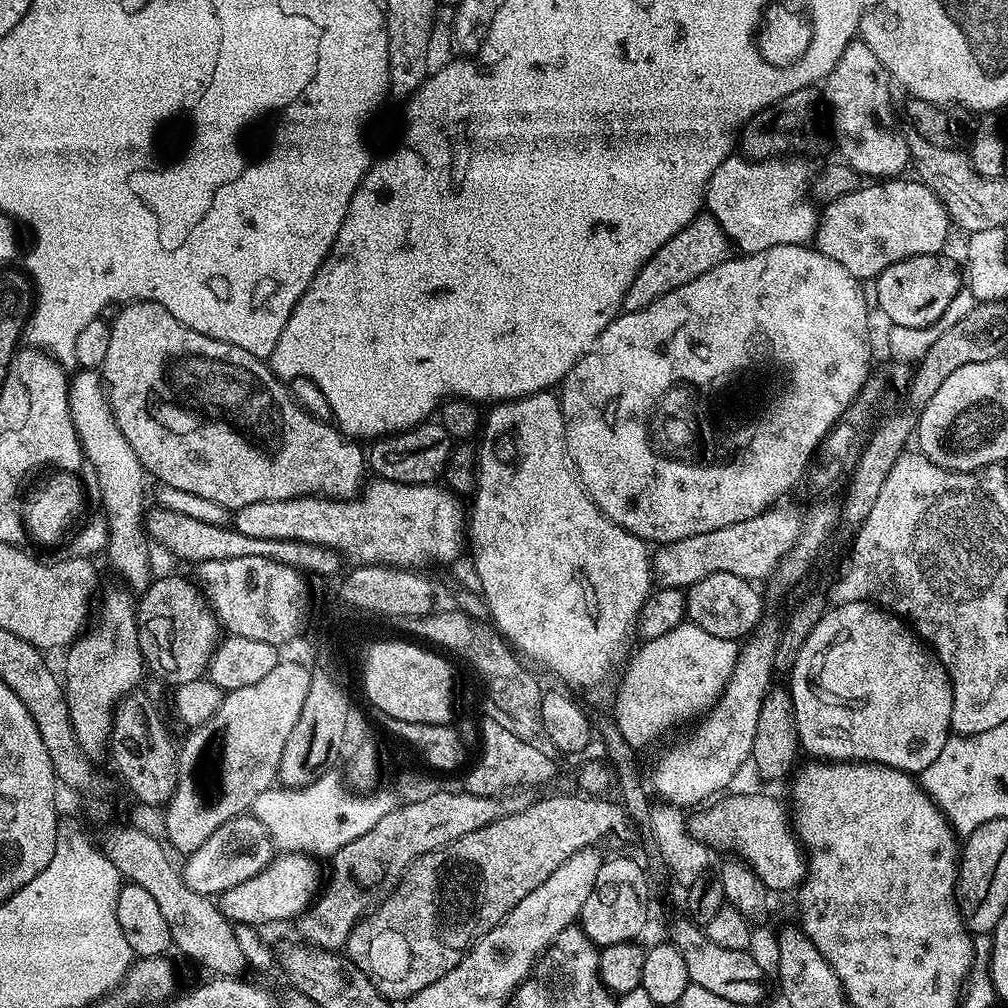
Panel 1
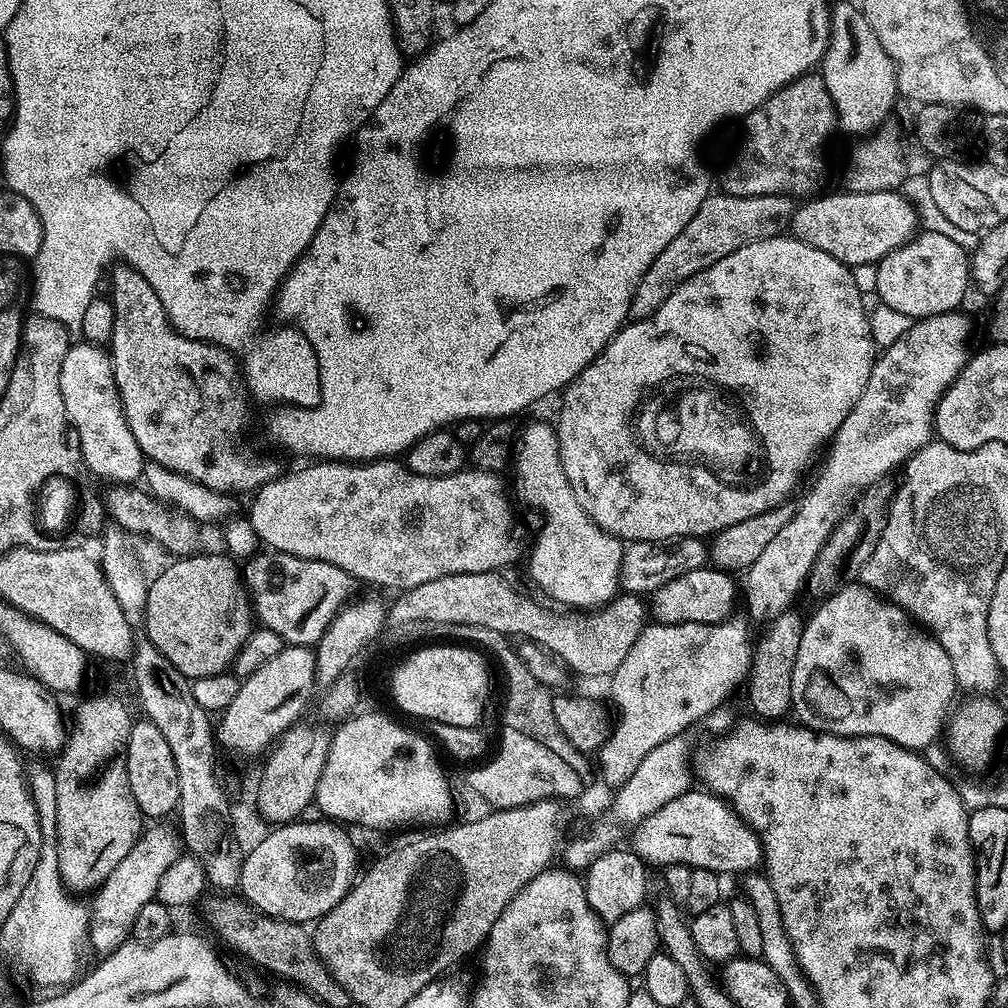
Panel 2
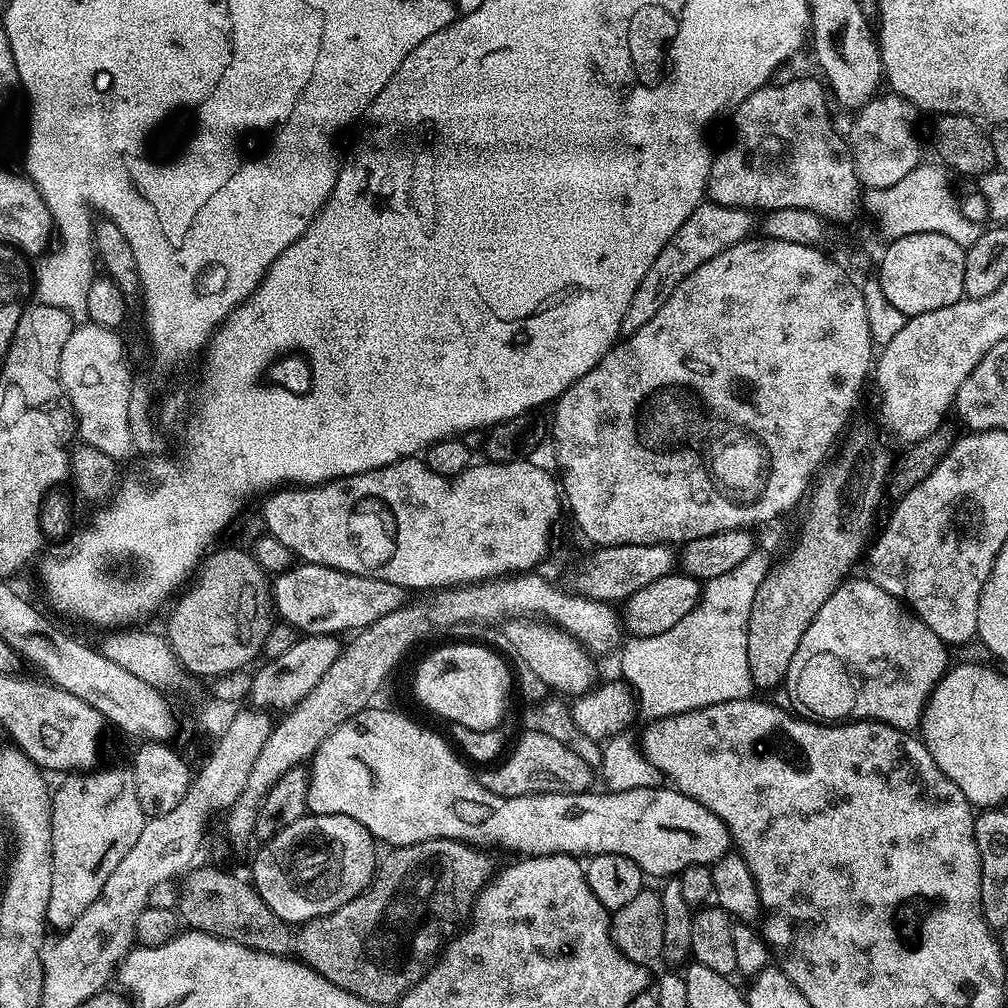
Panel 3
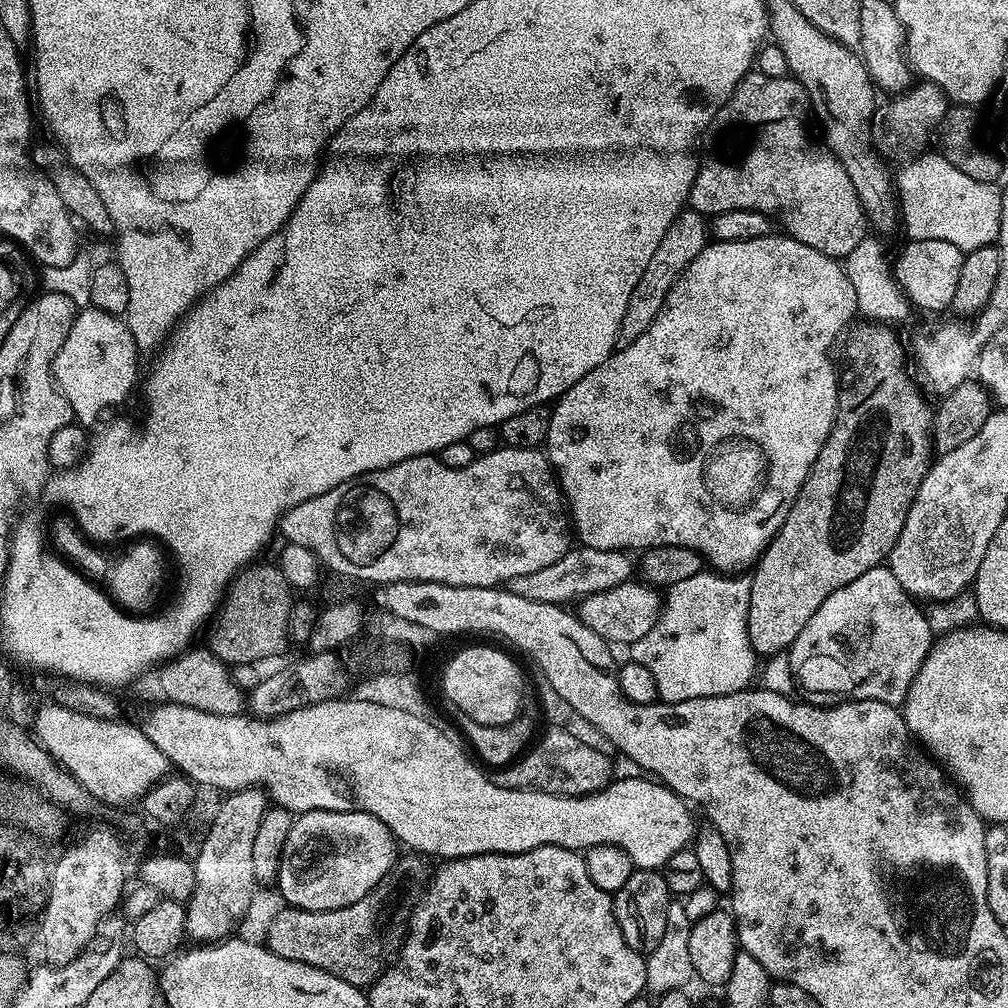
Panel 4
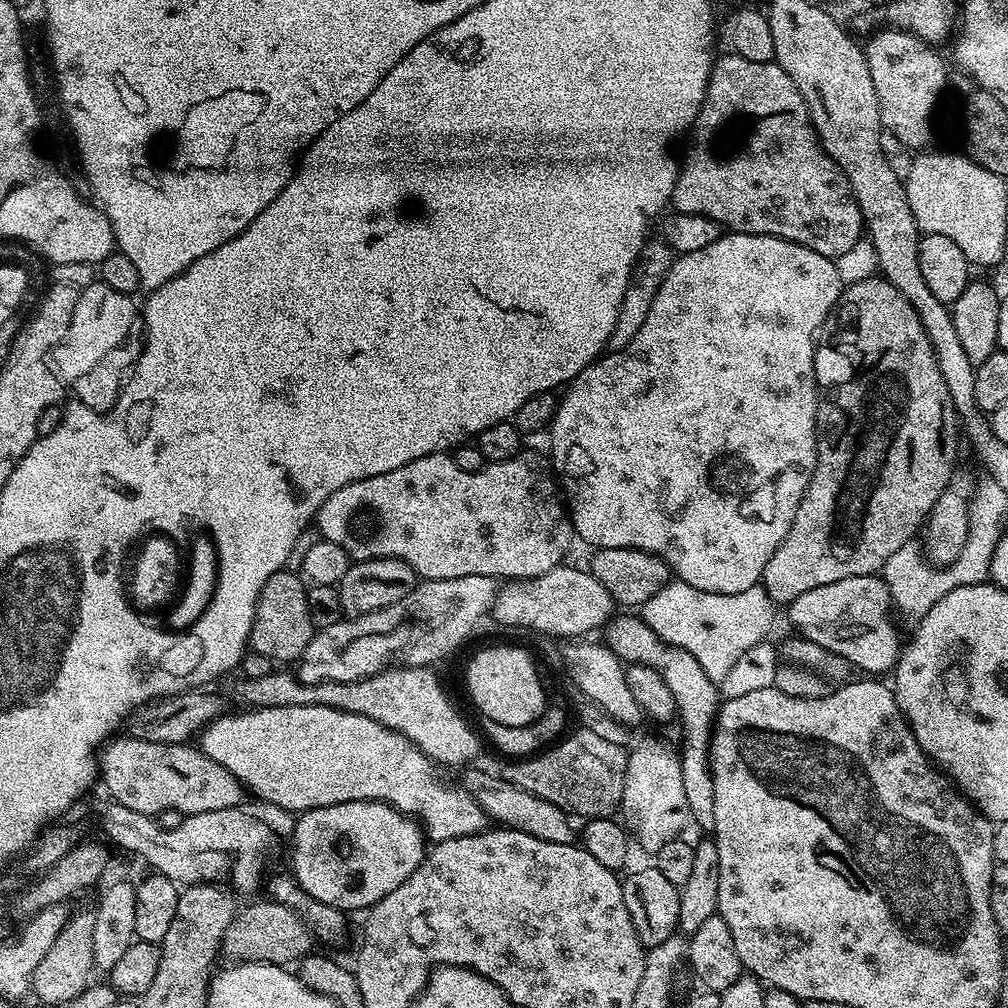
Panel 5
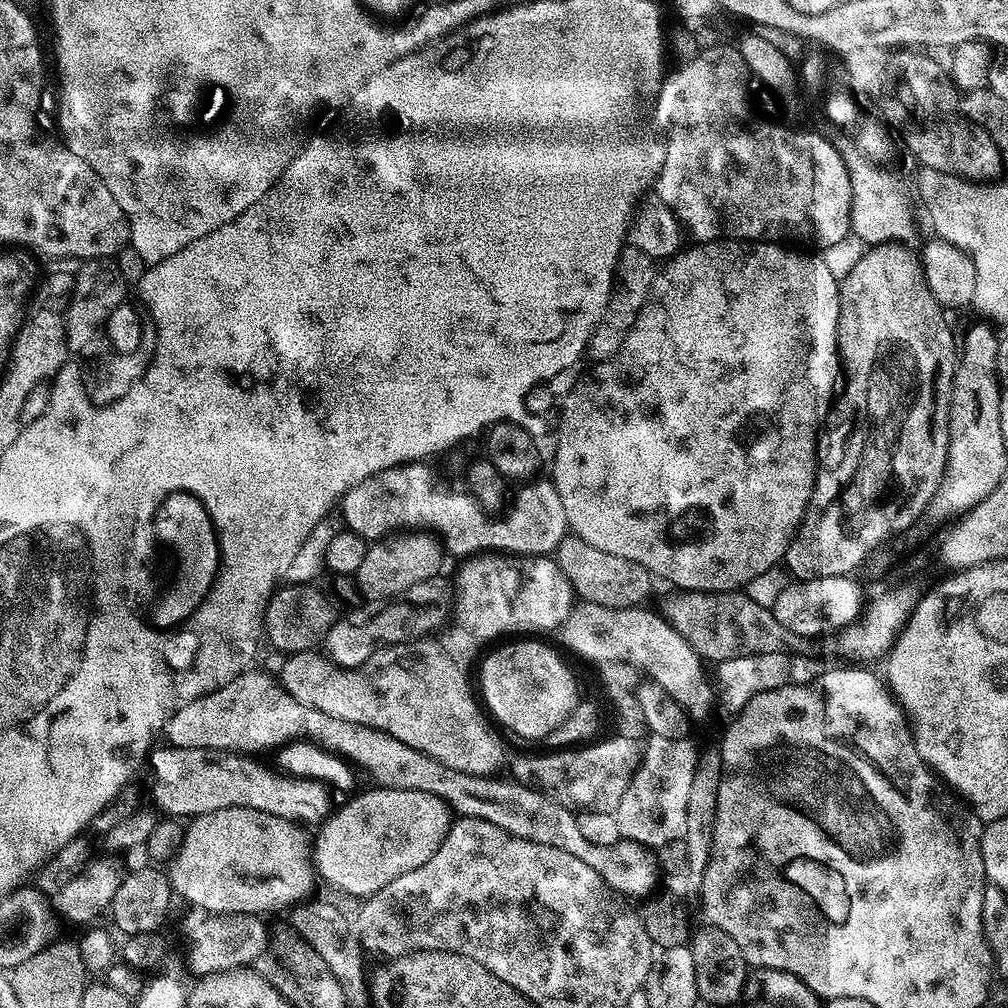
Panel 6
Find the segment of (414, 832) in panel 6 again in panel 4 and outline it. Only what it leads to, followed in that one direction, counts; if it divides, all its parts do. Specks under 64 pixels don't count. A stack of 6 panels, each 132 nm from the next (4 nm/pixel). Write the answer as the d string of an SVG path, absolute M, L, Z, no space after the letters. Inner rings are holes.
M310 811L301 813L293 821L290 834L286 834L286 846L282 850L275 887L280 888L280 896L284 899L285 905L306 910L341 909L342 906L350 906L351 903L358 902L358 899L364 898L370 890L376 888L381 881L388 878L398 862L396 848L398 849L398 842L389 828L384 823L379 822L378 818L374 818L373 815L368 815L365 812Z

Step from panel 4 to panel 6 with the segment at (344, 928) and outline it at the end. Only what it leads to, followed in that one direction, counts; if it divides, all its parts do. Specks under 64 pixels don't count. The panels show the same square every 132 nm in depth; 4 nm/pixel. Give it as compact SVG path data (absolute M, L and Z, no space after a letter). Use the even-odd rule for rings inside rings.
M221 913L202 918L204 919L190 925L186 930L190 935L186 946L186 968L194 978L249 967L267 948L270 934L259 915Z

